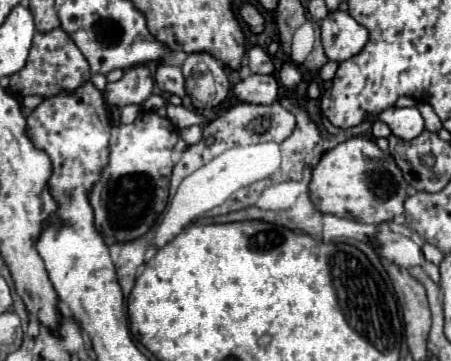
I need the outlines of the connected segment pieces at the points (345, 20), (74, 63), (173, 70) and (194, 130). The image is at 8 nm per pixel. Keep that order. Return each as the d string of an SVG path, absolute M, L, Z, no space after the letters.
M330 12L322 24L324 52L334 62L344 62L358 54L368 42L368 30L348 12Z
M62 28L50 30L50 32L36 32L34 40L32 40L32 48L30 48L30 56L28 62L24 64L24 68L16 74L10 76L10 90L16 96L40 96L40 98L50 98L56 96L60 92L76 92L84 82L90 80L90 66L86 62L86 58L82 56L82 52L78 50L78 46L68 38L68 34L64 34Z
M160 64L158 70L156 70L154 80L156 80L156 84L158 84L160 90L164 90L164 92L168 92L168 94L186 96L184 76L182 76L182 70L180 70L180 68L170 66L170 64Z
M190 126L190 128L180 130L180 138L182 138L188 146L200 142L200 140L202 140L202 126Z

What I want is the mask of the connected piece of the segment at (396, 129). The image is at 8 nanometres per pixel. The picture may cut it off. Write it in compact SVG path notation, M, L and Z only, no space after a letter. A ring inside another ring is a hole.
M392 106L392 108L382 110L378 114L378 118L390 126L392 134L396 134L398 138L404 138L404 140L412 140L424 130L424 118L418 112L418 108Z

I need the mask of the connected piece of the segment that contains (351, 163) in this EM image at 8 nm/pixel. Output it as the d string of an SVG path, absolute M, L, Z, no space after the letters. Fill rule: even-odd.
M350 138L332 150L324 152L312 168L308 184L310 200L322 214L352 218L364 224L390 222L404 212L406 180L394 158L382 152L372 138Z

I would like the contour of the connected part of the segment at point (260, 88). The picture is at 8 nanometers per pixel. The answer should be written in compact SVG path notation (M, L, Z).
M250 74L246 80L240 80L232 92L238 100L250 104L268 104L278 98L278 82L274 76Z

